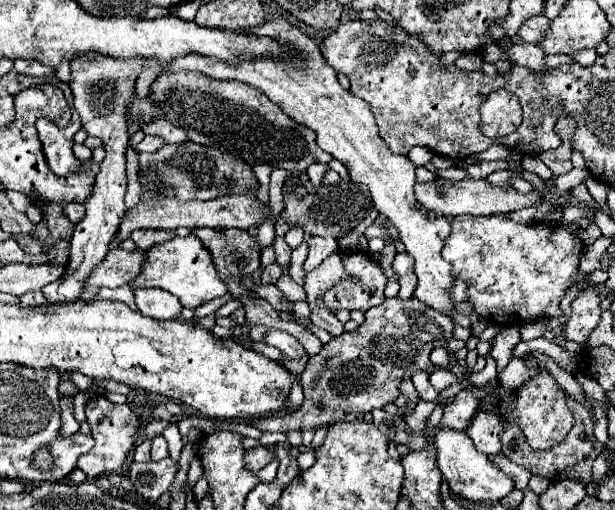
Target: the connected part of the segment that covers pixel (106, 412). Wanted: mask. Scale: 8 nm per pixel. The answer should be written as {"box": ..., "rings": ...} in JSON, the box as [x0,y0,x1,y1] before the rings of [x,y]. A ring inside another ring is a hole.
{"box":[76,394,140,478],"rings":[[[92,394],[86,404],[86,418],[92,428],[92,436],[96,444],[88,454],[82,454],[78,458],[76,468],[86,472],[86,476],[90,478],[100,476],[104,472],[120,472],[120,468],[126,462],[128,452],[134,448],[136,438],[138,438],[138,426],[140,426],[138,416],[128,408],[128,404],[112,404],[104,396]]]}

